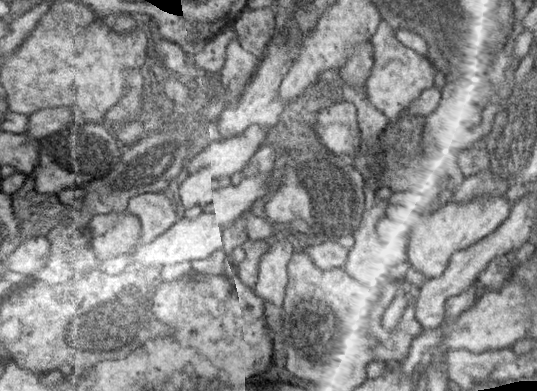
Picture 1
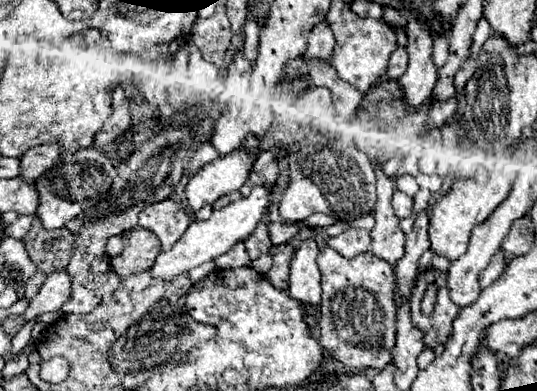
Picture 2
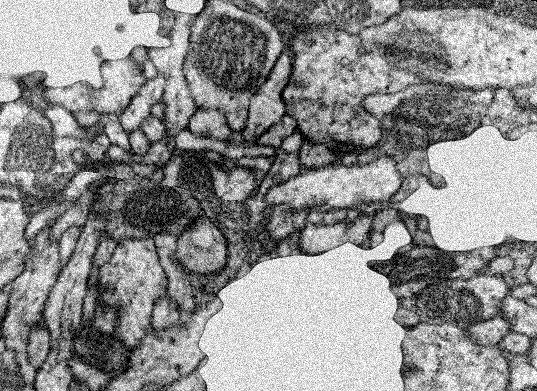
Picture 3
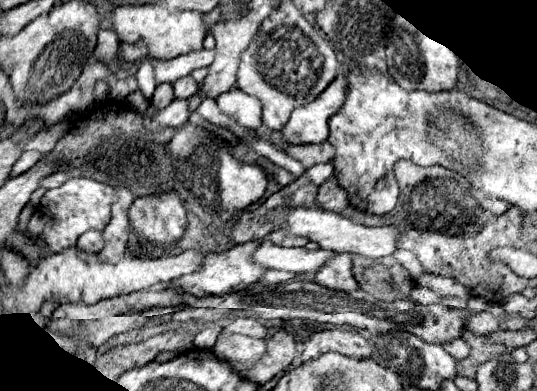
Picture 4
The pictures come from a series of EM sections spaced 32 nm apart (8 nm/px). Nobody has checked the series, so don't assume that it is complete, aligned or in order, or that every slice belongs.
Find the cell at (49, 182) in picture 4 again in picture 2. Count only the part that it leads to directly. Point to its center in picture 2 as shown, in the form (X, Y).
(398, 63)

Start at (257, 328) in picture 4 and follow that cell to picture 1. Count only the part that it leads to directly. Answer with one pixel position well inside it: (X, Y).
(213, 58)

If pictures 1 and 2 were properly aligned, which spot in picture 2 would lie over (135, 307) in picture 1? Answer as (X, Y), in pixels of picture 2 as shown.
(171, 317)

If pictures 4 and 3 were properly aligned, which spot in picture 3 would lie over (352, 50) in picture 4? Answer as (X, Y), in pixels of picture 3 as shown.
(292, 16)

